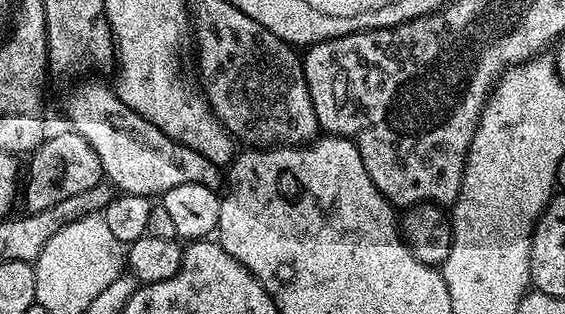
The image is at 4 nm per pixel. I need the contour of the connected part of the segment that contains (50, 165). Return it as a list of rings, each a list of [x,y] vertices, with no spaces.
[[[71,131],[45,136],[44,142],[31,154],[32,162],[26,165],[26,181],[28,190],[23,190],[22,201],[25,201],[31,212],[37,213],[43,209],[62,203],[62,199],[70,199],[70,195],[78,195],[82,191],[90,191],[90,187],[101,184],[104,172],[94,147],[82,139],[82,135]]]

